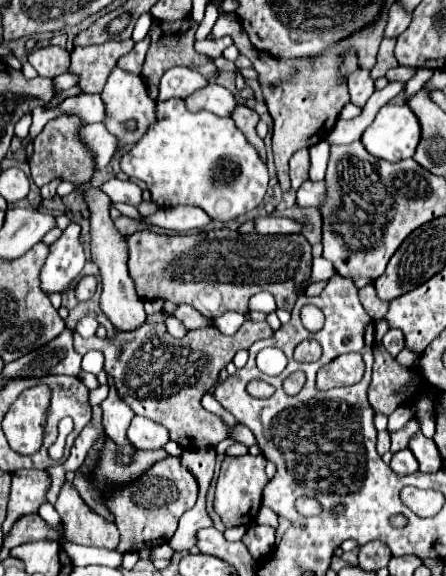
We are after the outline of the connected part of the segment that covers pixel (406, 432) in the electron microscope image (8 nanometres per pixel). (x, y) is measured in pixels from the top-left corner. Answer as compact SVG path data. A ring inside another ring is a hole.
M412 419L404 429L396 431L396 433L390 433L390 437L392 437L392 449L390 449L390 451L396 453L396 451L400 451L400 449L406 449L406 447L408 447L408 439L410 439L416 431L420 431L420 427L418 427L416 419Z

